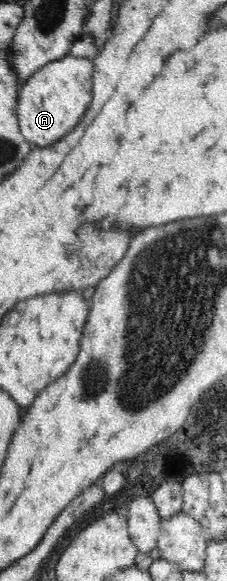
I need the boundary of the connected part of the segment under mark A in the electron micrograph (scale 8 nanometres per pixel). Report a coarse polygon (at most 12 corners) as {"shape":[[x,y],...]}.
{"shape":[[69,54],[21,84],[18,125],[49,146],[92,101],[93,61]]}

